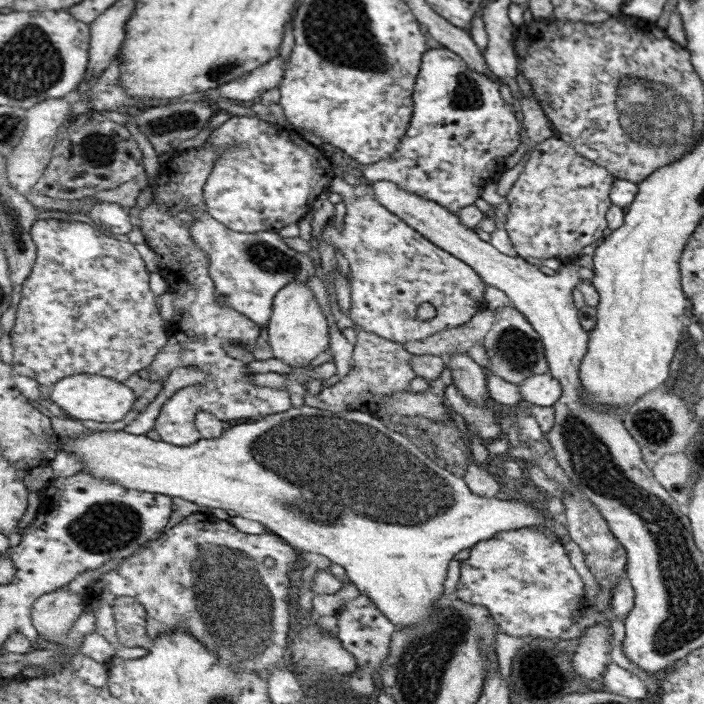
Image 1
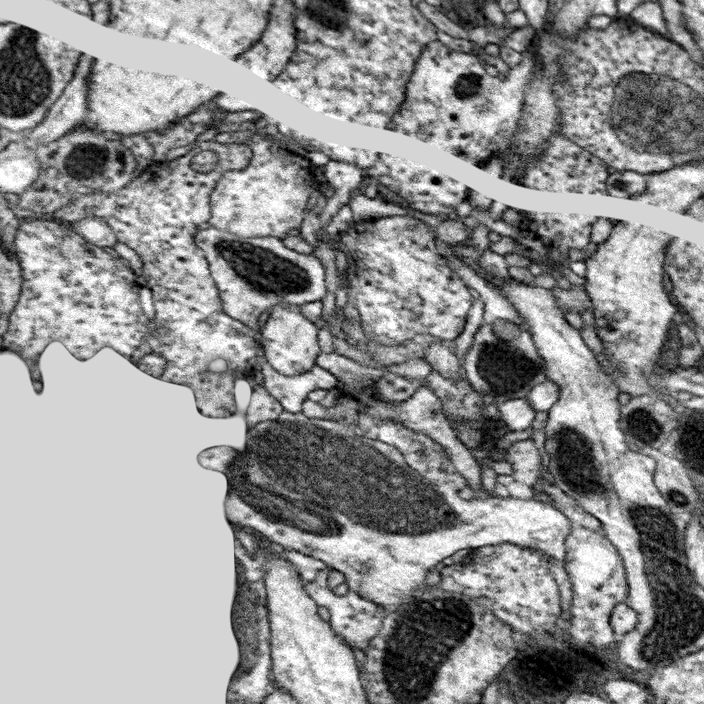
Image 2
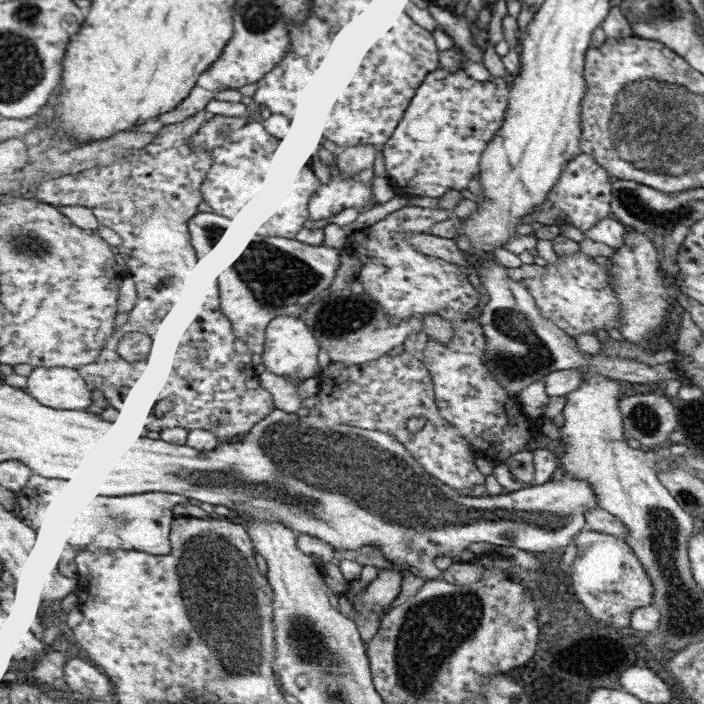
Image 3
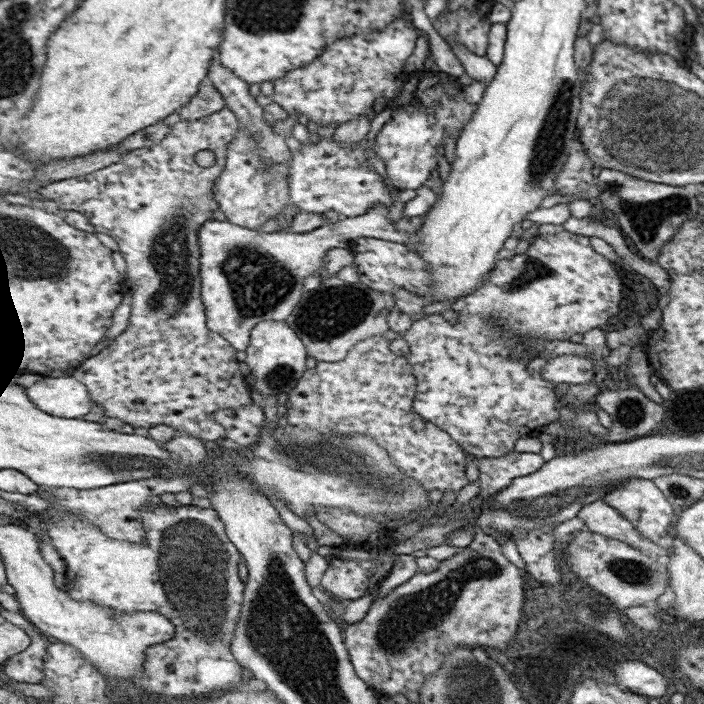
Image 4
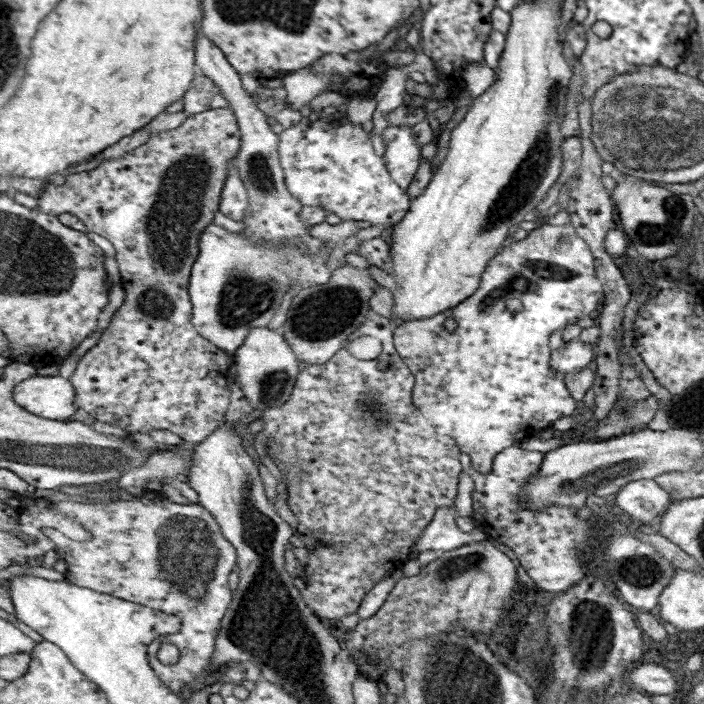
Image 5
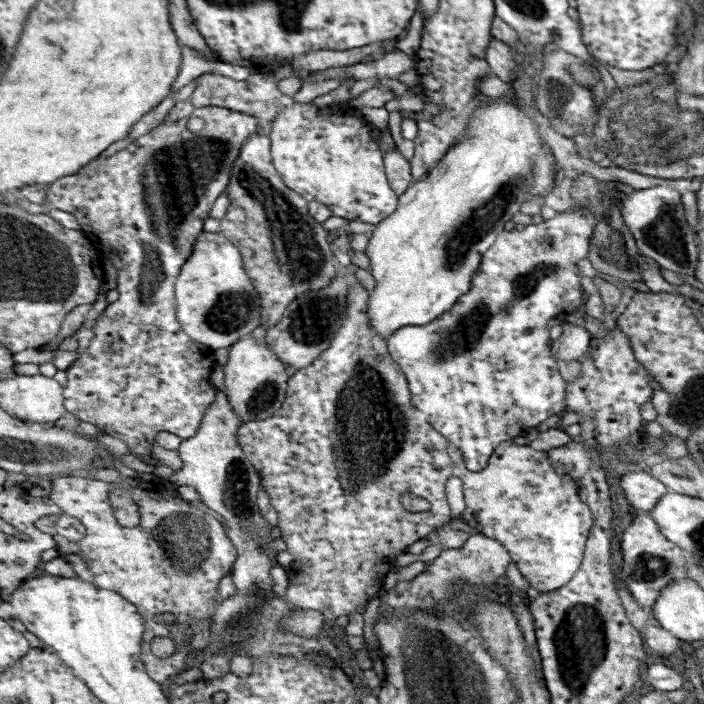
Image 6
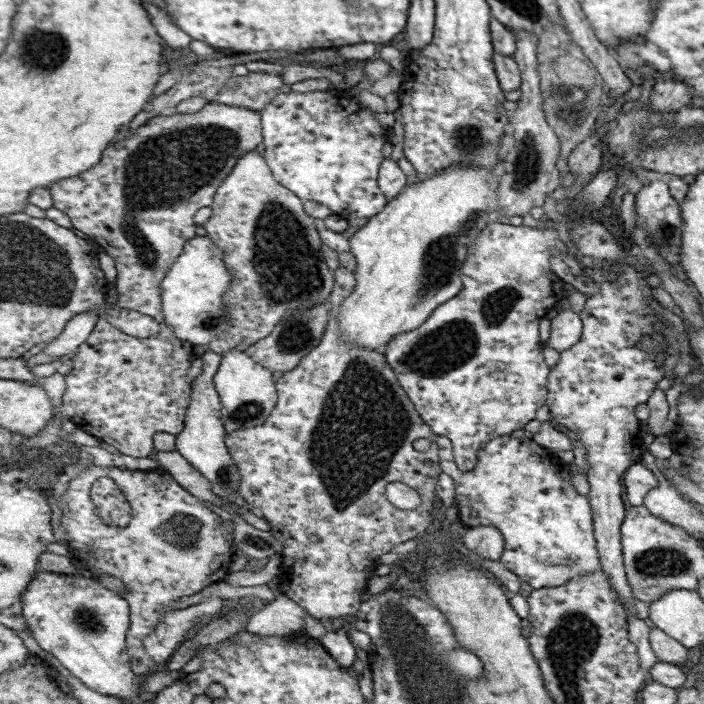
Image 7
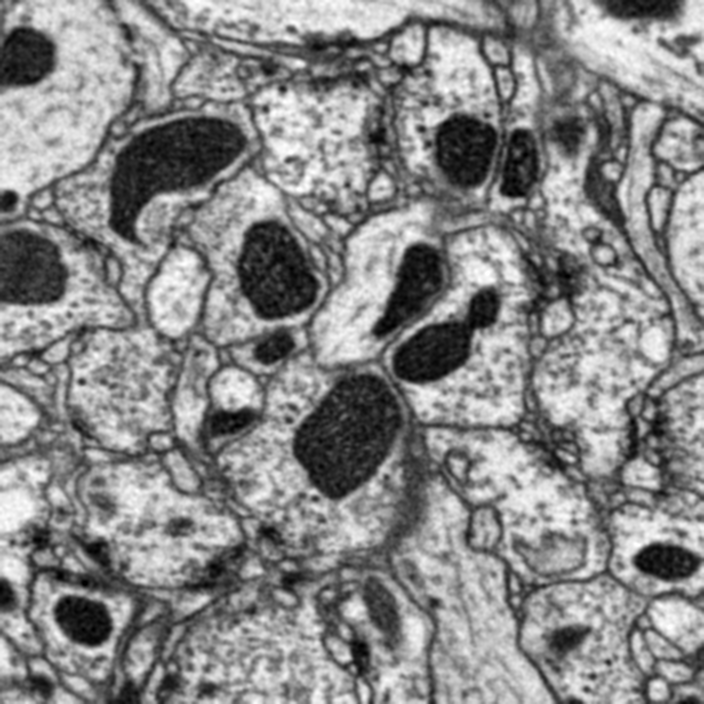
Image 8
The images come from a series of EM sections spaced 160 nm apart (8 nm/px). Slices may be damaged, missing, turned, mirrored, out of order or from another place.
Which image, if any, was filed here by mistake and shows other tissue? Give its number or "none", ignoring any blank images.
none

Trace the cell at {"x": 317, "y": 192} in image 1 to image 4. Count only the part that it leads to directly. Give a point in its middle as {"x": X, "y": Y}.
{"x": 250, "y": 192}

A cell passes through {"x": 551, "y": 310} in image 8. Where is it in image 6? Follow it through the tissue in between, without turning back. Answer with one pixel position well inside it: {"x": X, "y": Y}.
{"x": 574, "y": 341}

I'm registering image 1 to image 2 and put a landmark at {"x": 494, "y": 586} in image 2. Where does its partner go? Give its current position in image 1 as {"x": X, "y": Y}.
{"x": 496, "y": 579}

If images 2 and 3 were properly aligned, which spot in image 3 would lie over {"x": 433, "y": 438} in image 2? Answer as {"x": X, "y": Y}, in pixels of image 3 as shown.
{"x": 445, "y": 429}

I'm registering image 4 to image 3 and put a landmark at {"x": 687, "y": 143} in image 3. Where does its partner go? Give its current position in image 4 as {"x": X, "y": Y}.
{"x": 679, "y": 138}

